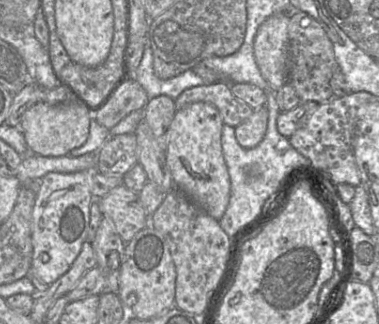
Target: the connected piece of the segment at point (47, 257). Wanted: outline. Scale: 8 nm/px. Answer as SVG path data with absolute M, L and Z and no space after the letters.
M97 171L50 172L39 179L32 212L30 274L49 285L70 269L82 245L93 238L90 225L90 207L95 200L90 190L90 174L93 172Z

